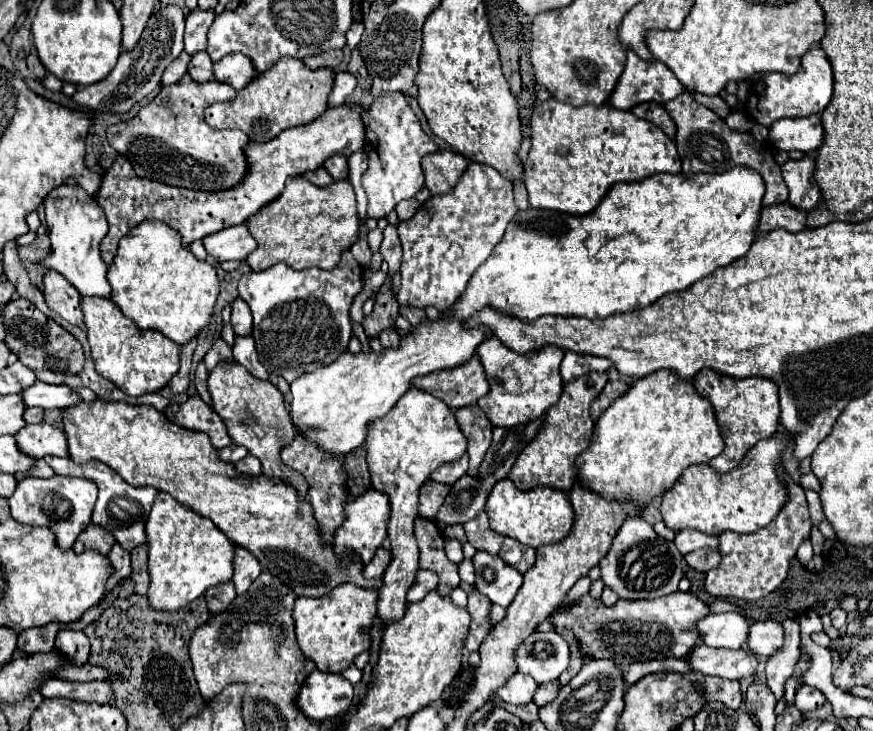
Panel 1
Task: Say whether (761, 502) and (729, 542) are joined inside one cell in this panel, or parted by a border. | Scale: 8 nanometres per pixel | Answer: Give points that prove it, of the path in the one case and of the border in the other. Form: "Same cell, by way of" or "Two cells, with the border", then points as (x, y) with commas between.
Two cells, with the border (718, 537), (726, 531), (748, 534), (755, 533), (758, 529), (763, 529), (782, 510), (786, 501), (788, 501), (788, 494)

